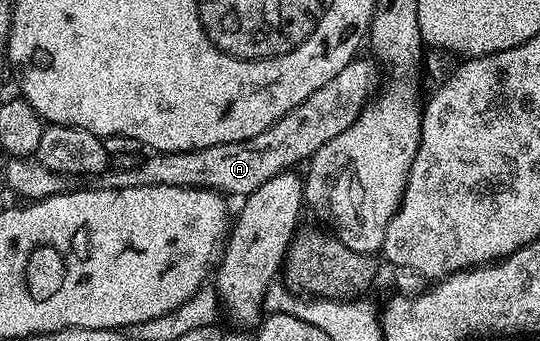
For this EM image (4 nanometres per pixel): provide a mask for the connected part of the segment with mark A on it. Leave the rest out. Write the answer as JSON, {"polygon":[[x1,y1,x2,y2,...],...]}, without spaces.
{"polygon":[[353,59,349,66,345,66,345,70,341,70,341,74,337,74,337,78,329,78,321,90,313,90,305,102,293,106,289,114,273,122,269,130,261,130,257,138,236,144,205,146,188,152,151,152,147,157,144,155,139,164,127,170,108,167,100,176,94,177,94,187,105,190,125,190,133,186,210,188,227,198,246,198,253,194,253,190,257,190,257,186,269,182,269,178,310,160,312,154,329,142,329,138,337,138,337,134,349,130,349,126,357,122,363,109,380,91,379,71,380,65,374,59]]}

